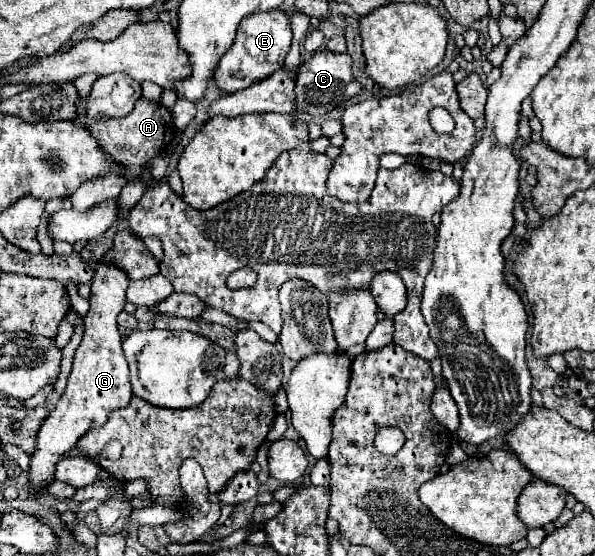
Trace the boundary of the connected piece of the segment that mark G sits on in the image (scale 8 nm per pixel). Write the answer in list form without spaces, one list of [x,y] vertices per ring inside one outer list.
[[[98,262],[96,274],[92,278],[90,310],[84,318],[84,338],[74,354],[74,366],[68,376],[68,386],[60,400],[56,402],[54,412],[46,416],[36,440],[36,452],[30,460],[30,486],[34,492],[40,492],[50,480],[54,480],[54,466],[64,452],[76,446],[76,440],[92,428],[106,424],[112,410],[126,408],[132,398],[132,388],[128,380],[128,362],[122,354],[122,336],[116,328],[116,318],[126,304],[126,288],[130,280],[126,274],[114,266]]]

